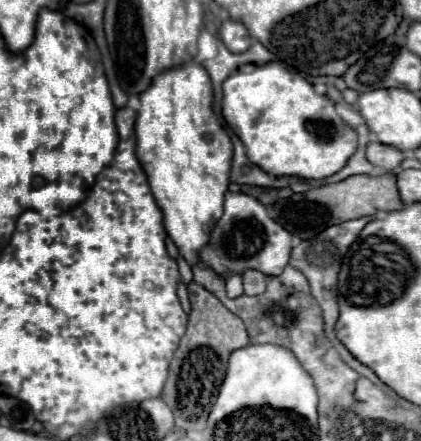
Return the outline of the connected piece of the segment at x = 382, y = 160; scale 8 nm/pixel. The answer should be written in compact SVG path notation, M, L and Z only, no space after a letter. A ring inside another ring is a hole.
M371 141L365 149L365 157L371 165L381 167L381 169L397 169L405 157L405 153L401 153L399 149L393 149L389 145L381 145L379 141Z

